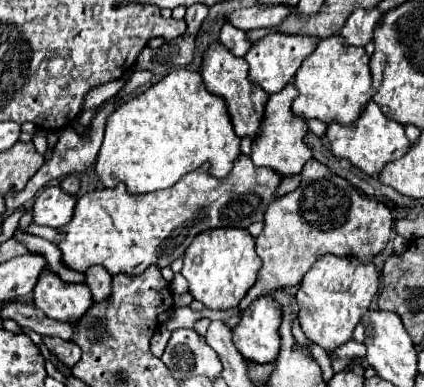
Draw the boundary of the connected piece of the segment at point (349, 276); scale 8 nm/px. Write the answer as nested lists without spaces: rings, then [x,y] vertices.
[[[333,255],[321,257],[311,271],[303,277],[297,301],[301,305],[301,329],[309,341],[321,345],[327,355],[333,355],[337,347],[353,337],[355,325],[363,313],[369,311],[373,297],[379,291],[379,271],[373,263],[359,263],[355,259],[339,259]]]

